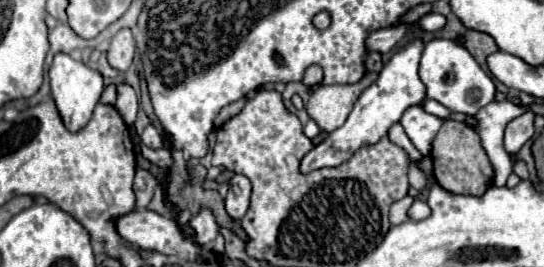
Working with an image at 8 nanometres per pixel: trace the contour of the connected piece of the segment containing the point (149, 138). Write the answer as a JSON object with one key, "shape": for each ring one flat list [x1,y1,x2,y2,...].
{"shape":[[153,125,145,127,145,131,143,131,141,139,143,139,143,143,145,143,147,147,151,147,151,149,163,149,163,147,165,147,163,137,159,135,159,131,157,131]]}

